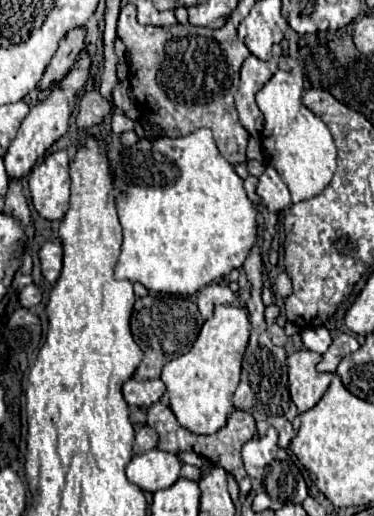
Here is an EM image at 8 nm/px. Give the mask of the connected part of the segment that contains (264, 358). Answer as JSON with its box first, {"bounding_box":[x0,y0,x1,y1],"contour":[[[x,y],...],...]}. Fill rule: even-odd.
{"bounding_box":[234,248,296,448],"contour":[[[252,248],[250,256],[244,262],[244,270],[248,274],[248,280],[252,284],[252,296],[248,300],[248,312],[250,312],[250,324],[252,324],[252,334],[250,334],[250,344],[244,354],[242,362],[242,380],[238,390],[234,392],[234,408],[250,412],[256,420],[258,434],[266,434],[270,426],[274,426],[280,434],[280,446],[286,448],[290,440],[296,436],[292,424],[286,420],[286,412],[290,408],[290,394],[288,394],[288,374],[286,374],[286,350],[278,348],[270,340],[270,330],[264,322],[264,304],[260,298],[262,292],[262,258],[260,250]]]}

